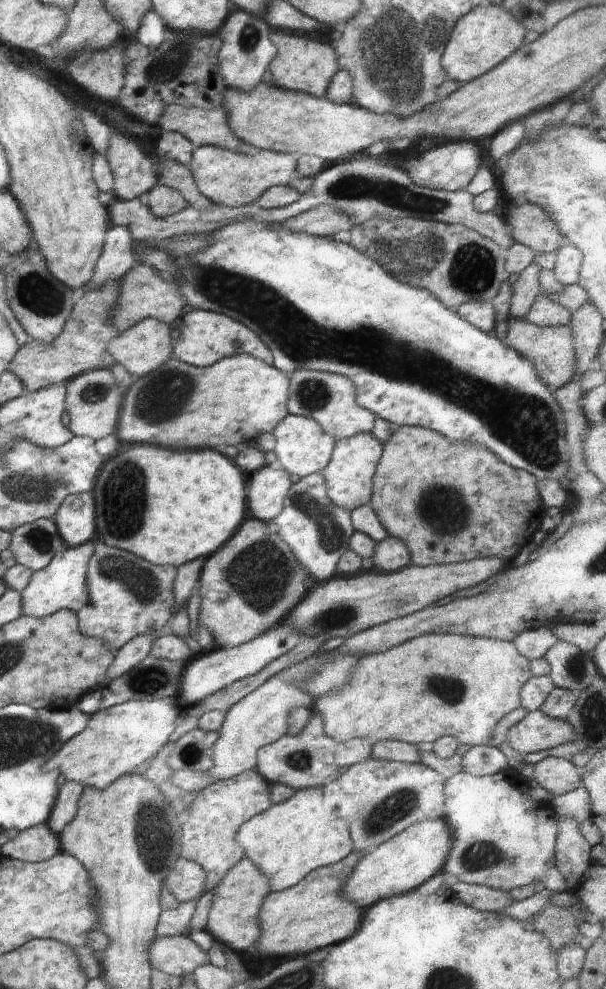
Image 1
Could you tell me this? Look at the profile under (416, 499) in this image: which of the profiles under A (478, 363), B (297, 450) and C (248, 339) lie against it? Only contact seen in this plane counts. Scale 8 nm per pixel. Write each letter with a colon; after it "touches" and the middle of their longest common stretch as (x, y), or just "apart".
A: touches (473, 443)
B: apart
C: apart

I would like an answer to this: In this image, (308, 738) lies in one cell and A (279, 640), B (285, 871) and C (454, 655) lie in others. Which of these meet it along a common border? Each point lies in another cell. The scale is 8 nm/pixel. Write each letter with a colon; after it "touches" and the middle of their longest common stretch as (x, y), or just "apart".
A: apart
B: touches (307, 787)
C: touches (335, 738)

